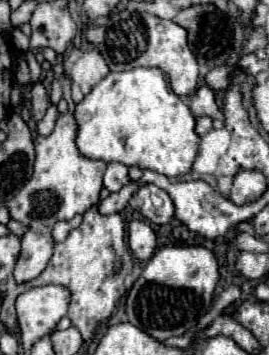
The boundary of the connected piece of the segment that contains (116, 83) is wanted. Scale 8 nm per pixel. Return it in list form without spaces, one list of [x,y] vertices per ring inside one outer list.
[[[156,68],[110,72],[76,104],[74,118],[78,122],[76,146],[86,158],[148,168],[176,178],[190,172],[198,156],[200,136],[196,134],[196,118],[190,106],[172,92],[164,72]]]

